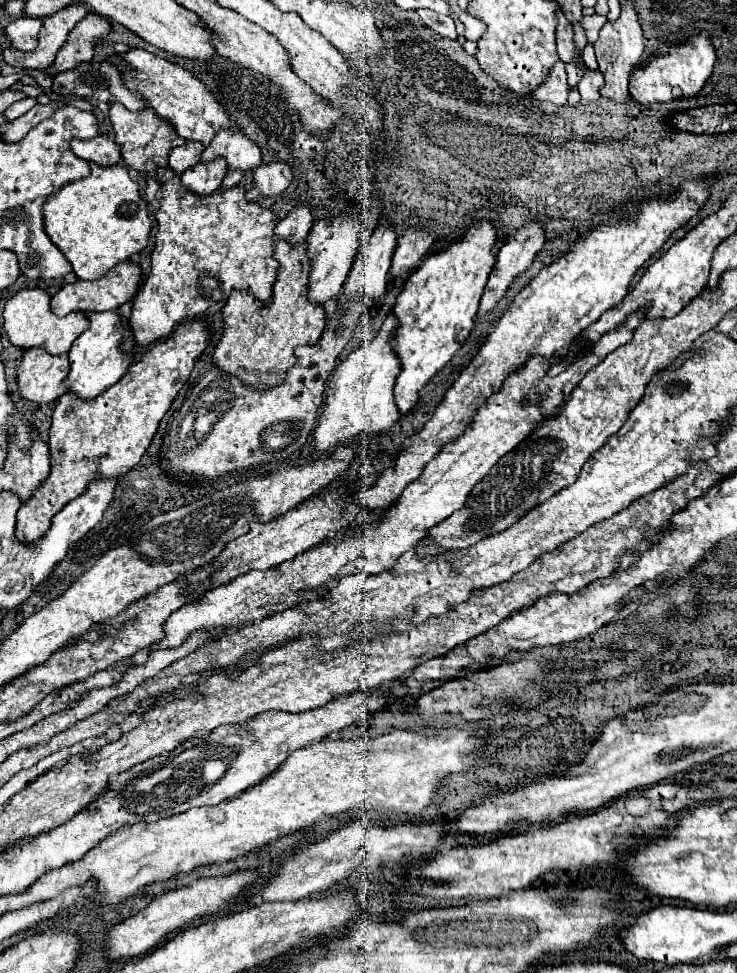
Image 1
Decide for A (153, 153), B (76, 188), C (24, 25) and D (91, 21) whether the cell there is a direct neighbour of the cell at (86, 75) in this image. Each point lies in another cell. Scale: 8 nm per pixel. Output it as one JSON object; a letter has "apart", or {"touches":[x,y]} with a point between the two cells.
{"A":{"touches":[126,107]},"B":"apart","C":"apart","D":{"touches":[73,68]}}

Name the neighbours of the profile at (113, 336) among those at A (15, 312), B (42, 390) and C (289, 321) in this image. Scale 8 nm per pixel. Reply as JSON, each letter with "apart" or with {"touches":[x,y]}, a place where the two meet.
{"A":{"touches":[81,334]},"B":{"touches":[68,373]},"C":"apart"}

